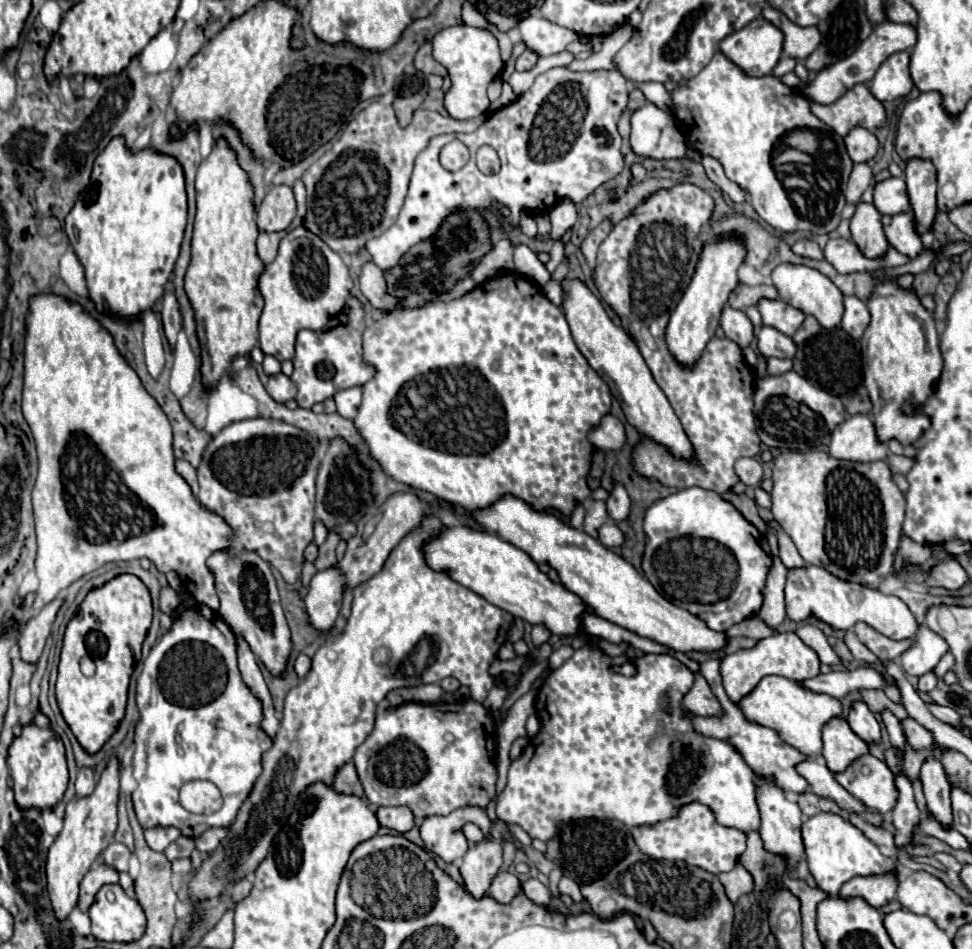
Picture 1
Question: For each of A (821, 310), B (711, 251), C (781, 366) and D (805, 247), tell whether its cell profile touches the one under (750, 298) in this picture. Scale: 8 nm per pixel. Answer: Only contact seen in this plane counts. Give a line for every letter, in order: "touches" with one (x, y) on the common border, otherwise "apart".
A: touches (776, 290)
B: touches (731, 292)
C: apart
D: apart

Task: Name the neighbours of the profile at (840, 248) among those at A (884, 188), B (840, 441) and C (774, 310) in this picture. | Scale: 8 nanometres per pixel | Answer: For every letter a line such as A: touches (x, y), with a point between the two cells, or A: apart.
A: apart
B: apart
C: apart

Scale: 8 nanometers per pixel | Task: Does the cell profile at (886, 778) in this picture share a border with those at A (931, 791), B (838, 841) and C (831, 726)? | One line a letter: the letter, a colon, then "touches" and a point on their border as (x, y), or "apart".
A: apart
B: apart
C: touches (851, 762)

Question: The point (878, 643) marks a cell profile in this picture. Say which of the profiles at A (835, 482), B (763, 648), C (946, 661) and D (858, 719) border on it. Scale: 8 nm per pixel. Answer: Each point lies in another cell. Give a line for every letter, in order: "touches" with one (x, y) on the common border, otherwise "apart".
A: apart
B: apart
C: apart
D: apart

